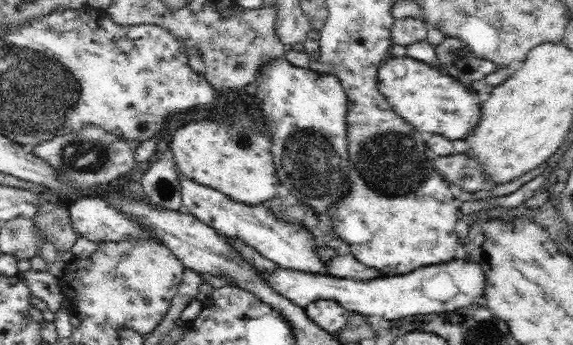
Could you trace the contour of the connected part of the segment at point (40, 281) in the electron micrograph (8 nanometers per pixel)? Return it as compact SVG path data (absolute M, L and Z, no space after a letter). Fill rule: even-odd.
M30 269L22 272L22 276L32 290L32 294L46 301L50 311L56 312L63 304L67 304L67 295L60 284L60 280L54 277L52 273L48 273L46 269L43 271Z

